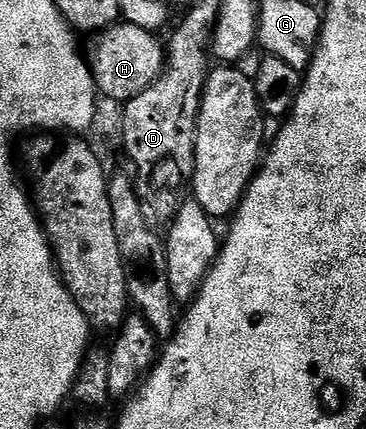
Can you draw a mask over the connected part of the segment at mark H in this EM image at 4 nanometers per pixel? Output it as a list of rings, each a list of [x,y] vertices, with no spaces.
[[[121,21],[94,36],[87,60],[94,77],[98,94],[126,104],[139,96],[156,80],[166,66],[166,48],[152,31],[141,29],[126,21]]]

